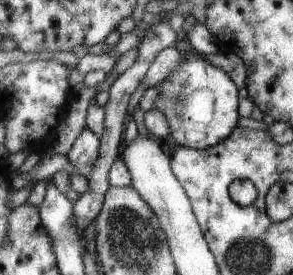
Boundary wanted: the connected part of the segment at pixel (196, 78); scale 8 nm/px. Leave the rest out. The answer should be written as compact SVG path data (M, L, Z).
M178 52L181 64L171 74L155 84L158 99L154 109L163 114L169 134L167 137L180 147L207 149L230 137L237 127L237 88L230 76L197 52Z

